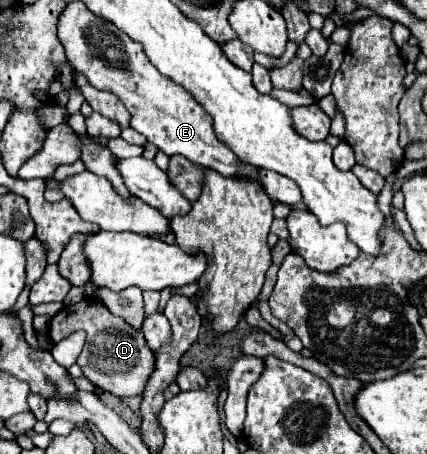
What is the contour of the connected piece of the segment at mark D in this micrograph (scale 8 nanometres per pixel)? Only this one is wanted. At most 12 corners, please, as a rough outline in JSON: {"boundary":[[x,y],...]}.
{"boundary":[[97,299],[63,307],[49,341],[83,329],[77,365],[99,389],[141,395],[155,367],[143,331]]}

